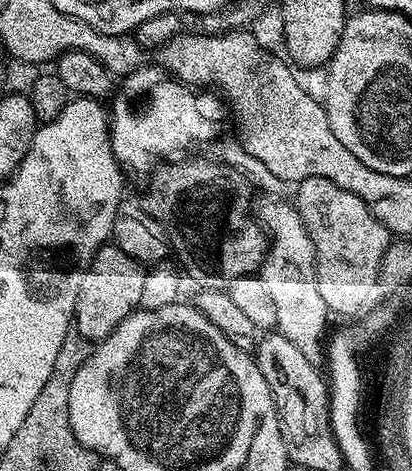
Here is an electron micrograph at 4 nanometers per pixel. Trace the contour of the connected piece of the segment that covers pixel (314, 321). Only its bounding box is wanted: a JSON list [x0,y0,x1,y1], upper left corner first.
[256,197,328,365]

